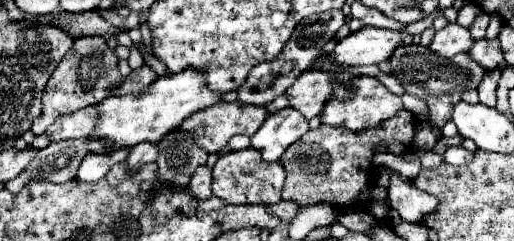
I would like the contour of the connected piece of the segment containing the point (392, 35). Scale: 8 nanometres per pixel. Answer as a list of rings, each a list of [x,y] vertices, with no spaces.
[[[365,26],[359,32],[349,34],[341,42],[337,42],[335,50],[331,54],[325,54],[323,58],[331,58],[339,66],[381,64],[389,60],[399,46],[403,46],[399,32]]]

